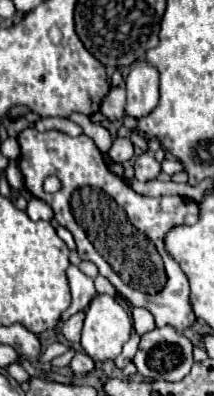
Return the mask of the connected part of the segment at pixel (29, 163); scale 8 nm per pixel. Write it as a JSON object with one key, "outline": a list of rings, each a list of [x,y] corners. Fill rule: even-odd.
{"outline":[[[26,127],[18,135],[18,143],[18,167],[24,177],[24,187],[54,209],[58,225],[74,235],[80,259],[92,261],[130,307],[148,309],[156,319],[156,327],[170,325],[176,331],[192,327],[196,315],[190,303],[188,279],[180,265],[166,253],[164,235],[176,225],[196,223],[198,203],[190,203],[178,195],[140,197],[132,193],[132,189],[106,167],[94,141],[86,135],[70,137],[60,131],[38,133],[34,127]],[[48,175],[56,175],[62,181],[62,189],[56,195],[42,191],[42,183]]]}

